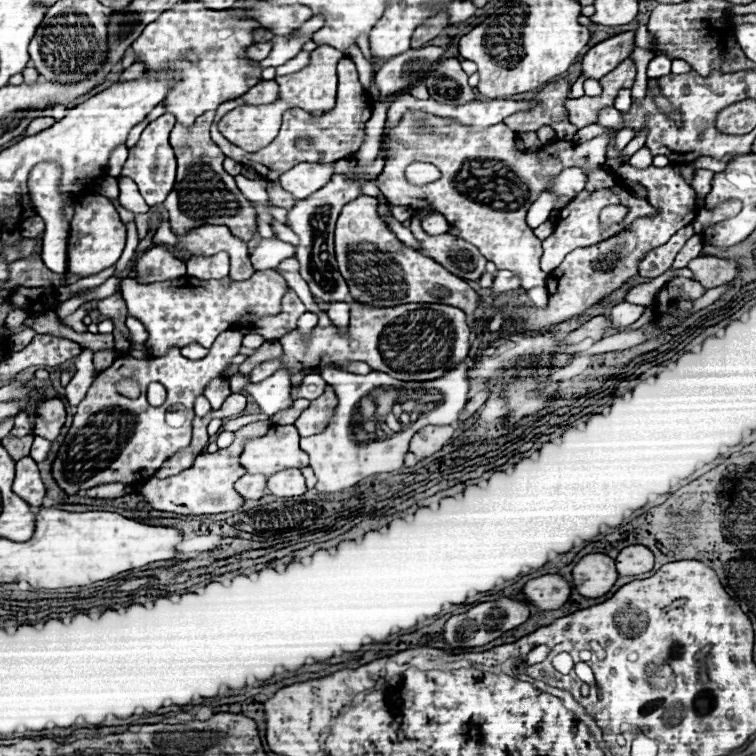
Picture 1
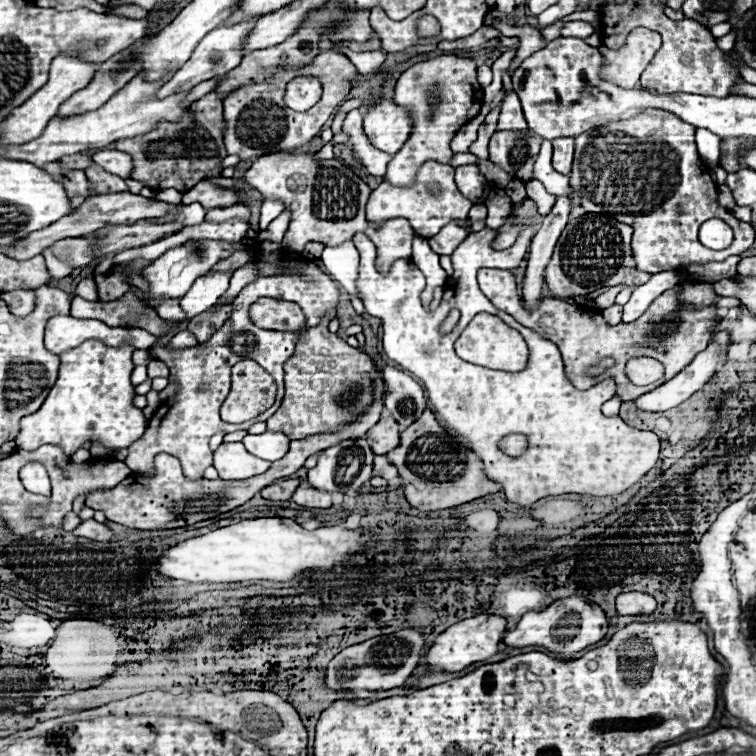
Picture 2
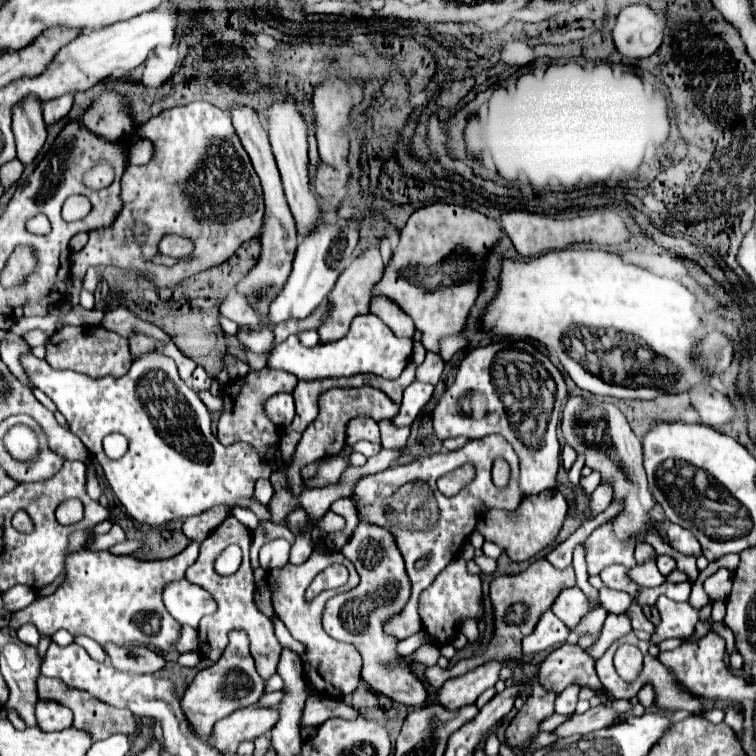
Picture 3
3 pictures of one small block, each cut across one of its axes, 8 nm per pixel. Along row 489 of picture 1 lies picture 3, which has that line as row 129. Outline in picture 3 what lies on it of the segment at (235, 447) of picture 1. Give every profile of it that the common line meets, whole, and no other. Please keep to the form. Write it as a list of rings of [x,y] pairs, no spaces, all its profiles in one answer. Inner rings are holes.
[[[192,102],[186,106],[170,108],[150,118],[138,128],[138,134],[150,138],[156,146],[156,156],[148,166],[128,166],[122,178],[122,200],[124,212],[116,218],[112,228],[100,228],[90,232],[88,244],[70,256],[70,270],[76,276],[84,276],[90,266],[118,266],[148,272],[160,288],[174,286],[180,280],[208,270],[228,260],[238,246],[262,232],[264,224],[264,196],[260,178],[254,172],[248,154],[244,152],[226,110],[220,110],[208,102]],[[166,234],[192,236],[194,260],[190,264],[178,264],[174,268],[154,266],[150,258],[158,252],[156,242]]]

